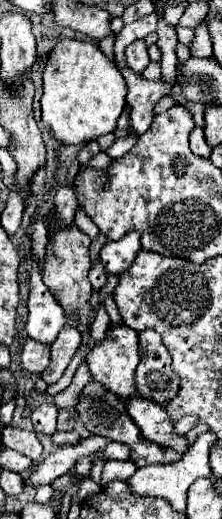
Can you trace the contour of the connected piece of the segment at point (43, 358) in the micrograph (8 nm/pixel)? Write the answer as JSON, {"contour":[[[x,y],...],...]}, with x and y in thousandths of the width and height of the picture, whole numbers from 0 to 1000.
{"contour":[[[117,651],[108,671],[90,678],[90,694],[117,717],[135,721],[189,721],[225,697],[234,697],[234,682],[225,682],[225,667],[198,667],[144,651]]]}

